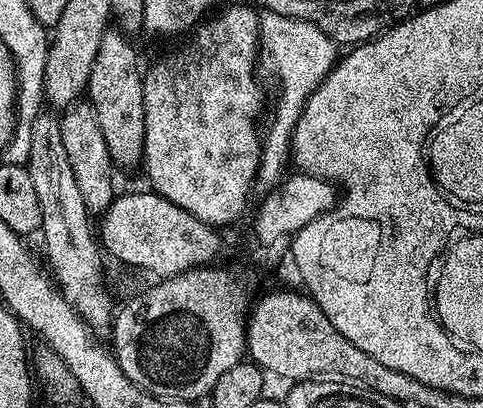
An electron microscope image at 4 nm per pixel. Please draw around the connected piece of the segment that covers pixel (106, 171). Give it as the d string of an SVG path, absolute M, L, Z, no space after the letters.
M87 101L70 103L59 115L61 136L67 153L67 161L71 161L71 169L75 169L75 182L79 185L79 193L83 193L83 201L90 212L103 213L115 198L113 191L113 171L115 164L107 149L107 141L103 141L103 129L99 129L99 117L95 109Z

